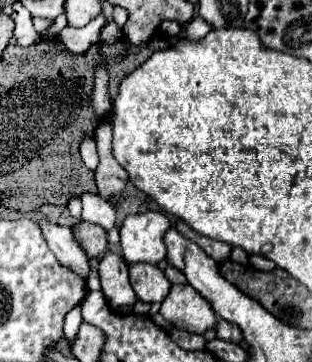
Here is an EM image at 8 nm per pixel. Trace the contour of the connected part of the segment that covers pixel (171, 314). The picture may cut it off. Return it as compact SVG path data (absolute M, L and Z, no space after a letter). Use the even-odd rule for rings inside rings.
M176 284L172 286L168 298L162 302L160 314L176 328L190 334L204 334L214 328L218 318L212 312L208 300L204 300L192 286Z

